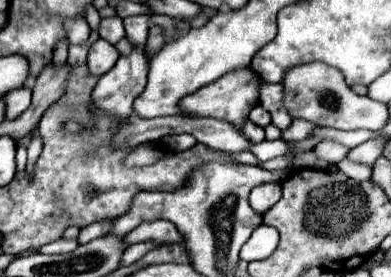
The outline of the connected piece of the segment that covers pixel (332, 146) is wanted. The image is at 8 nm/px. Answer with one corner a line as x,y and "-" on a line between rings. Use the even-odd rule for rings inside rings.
322,141
322,143
318,143
312,151
316,153
318,159
322,159
322,161
326,161
326,163
334,163
334,165
336,165
338,161
342,161
342,159
346,157
346,153
348,153
348,149
346,149
344,145
334,143
334,141

